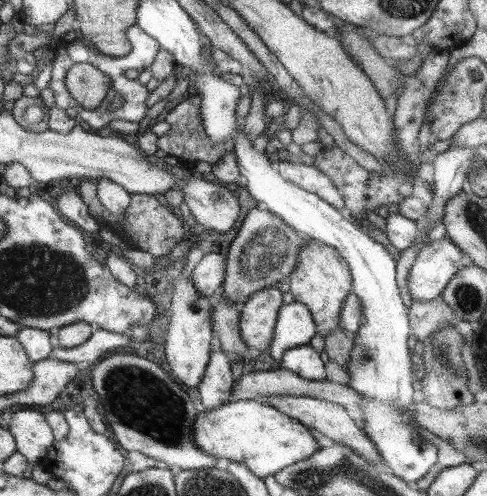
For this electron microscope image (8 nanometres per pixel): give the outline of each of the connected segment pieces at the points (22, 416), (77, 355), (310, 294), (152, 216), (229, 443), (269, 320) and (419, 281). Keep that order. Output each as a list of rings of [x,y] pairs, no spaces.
[[[35,407],[10,414],[7,430],[14,438],[14,447],[30,464],[40,464],[53,448],[51,428]]]
[[[104,329],[93,331],[85,342],[75,345],[73,348],[51,348],[49,357],[63,362],[89,362],[95,364],[97,358],[103,352],[111,352],[115,348],[128,347],[132,344],[130,335],[125,335],[123,332],[109,332]]]
[[[310,239],[300,248],[298,264],[290,274],[289,292],[295,302],[303,303],[317,324],[317,335],[325,336],[328,332],[339,329],[339,313],[346,297],[352,290],[352,276],[349,264],[334,248]]]
[[[79,179],[76,187],[77,192],[86,203],[87,210],[93,214],[94,219],[100,222],[101,226],[114,231],[122,241],[127,243],[131,249],[139,249],[148,252],[151,256],[160,260],[163,256],[171,253],[171,250],[183,239],[185,233],[184,222],[175,216],[165,205],[161,197],[149,194],[133,195],[129,194],[130,203],[125,210],[122,210],[122,221],[118,221],[103,205],[98,201],[97,184],[94,181]]]
[[[259,396],[254,400],[232,399],[218,407],[200,412],[194,418],[194,445],[213,458],[242,462],[257,478],[274,475],[283,467],[309,458],[319,446],[307,426],[295,422],[275,409],[270,398]]]
[[[273,286],[255,292],[242,305],[238,327],[247,347],[255,350],[270,348],[281,304],[281,292]]]
[[[448,237],[426,242],[418,251],[407,277],[407,288],[413,299],[433,300],[440,296],[469,258]]]

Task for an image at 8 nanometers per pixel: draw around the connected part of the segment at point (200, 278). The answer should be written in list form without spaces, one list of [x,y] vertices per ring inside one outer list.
[[[217,253],[202,256],[192,270],[192,283],[197,294],[208,298],[221,286],[225,260]]]

